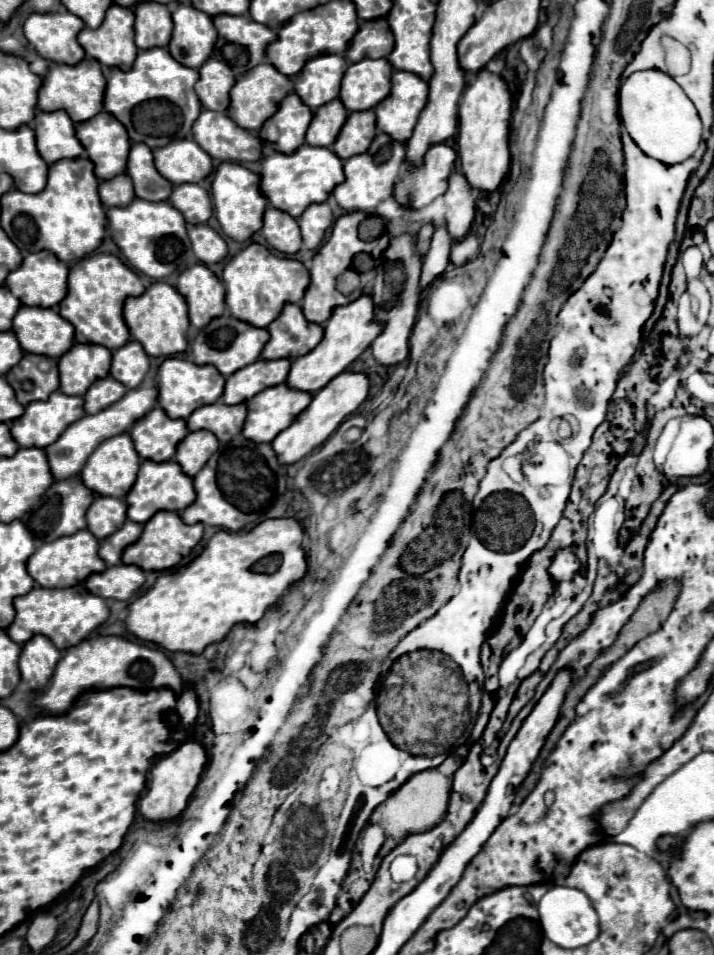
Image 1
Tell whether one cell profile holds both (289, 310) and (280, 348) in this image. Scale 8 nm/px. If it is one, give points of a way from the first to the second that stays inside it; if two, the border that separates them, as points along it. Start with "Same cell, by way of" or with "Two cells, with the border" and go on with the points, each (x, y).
Same cell, by way of (276, 329)

